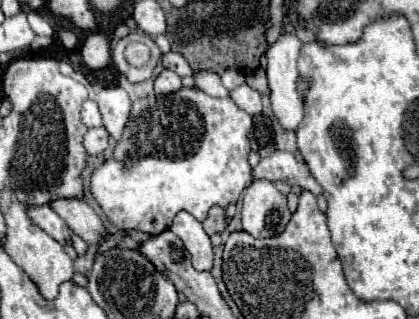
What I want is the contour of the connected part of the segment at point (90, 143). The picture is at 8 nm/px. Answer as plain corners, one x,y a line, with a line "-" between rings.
104,127
88,129
88,133
86,133
82,143
86,145
88,155
100,155
108,147
108,131

